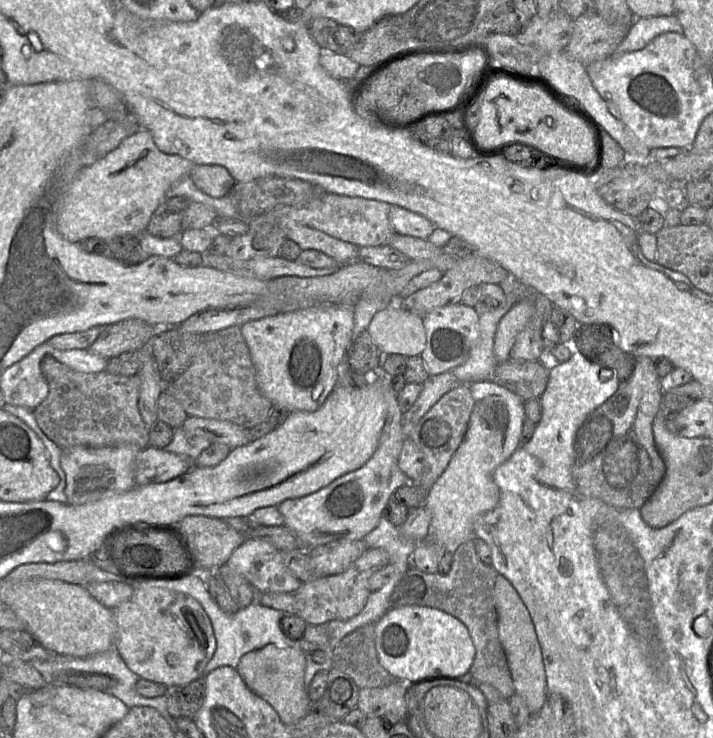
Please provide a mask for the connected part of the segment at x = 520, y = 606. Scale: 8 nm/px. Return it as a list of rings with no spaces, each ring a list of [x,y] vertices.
[[[500,574],[495,580],[494,598],[499,638],[507,657],[515,693],[526,702],[531,715],[536,714],[544,706],[549,693],[542,650],[532,618],[516,589]]]

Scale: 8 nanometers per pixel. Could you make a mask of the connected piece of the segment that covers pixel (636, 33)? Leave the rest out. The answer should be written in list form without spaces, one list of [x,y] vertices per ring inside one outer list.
[[[676,15],[637,18],[615,54],[640,50],[657,36],[666,32],[683,34],[683,28]]]

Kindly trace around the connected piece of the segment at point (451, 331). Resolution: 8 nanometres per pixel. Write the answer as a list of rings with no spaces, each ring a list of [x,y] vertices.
[[[461,302],[438,307],[422,316],[426,344],[420,356],[429,376],[450,372],[469,359],[480,336],[479,321],[475,308]]]

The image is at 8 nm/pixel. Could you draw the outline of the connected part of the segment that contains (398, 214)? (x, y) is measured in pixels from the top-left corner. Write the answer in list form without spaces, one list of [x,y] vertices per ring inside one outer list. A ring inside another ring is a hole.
[[[391,206],[389,220],[394,231],[404,236],[428,239],[435,229],[426,217],[400,206]]]

